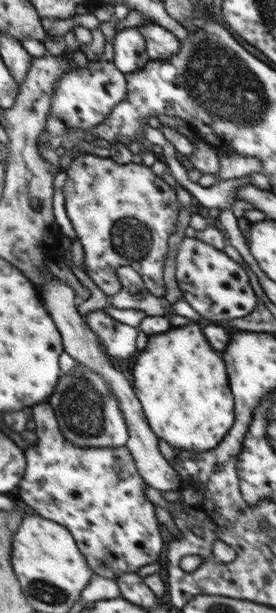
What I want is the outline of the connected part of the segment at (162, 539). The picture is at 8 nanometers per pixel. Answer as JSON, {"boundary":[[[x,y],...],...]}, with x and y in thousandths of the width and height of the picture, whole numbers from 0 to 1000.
{"boundary":[[[174,656],[116,662],[116,685],[138,716],[94,734],[94,773],[65,790],[65,816],[101,822],[152,845],[236,858],[341,938],[428,948],[460,933],[500,935],[529,920],[591,912],[605,871],[565,847],[562,822],[525,808],[525,786],[457,726],[431,729],[279,729],[217,701],[196,667]]]}

